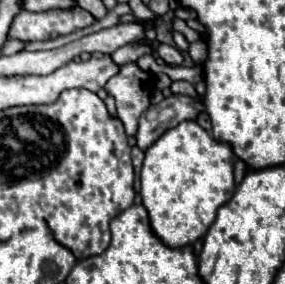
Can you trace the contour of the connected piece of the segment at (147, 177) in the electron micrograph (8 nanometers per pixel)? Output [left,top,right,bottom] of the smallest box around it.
[141,120,235,246]

